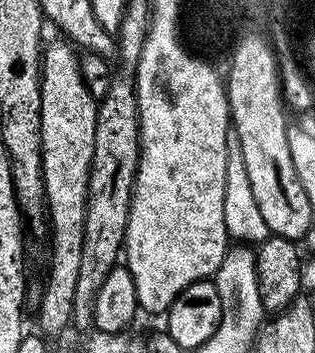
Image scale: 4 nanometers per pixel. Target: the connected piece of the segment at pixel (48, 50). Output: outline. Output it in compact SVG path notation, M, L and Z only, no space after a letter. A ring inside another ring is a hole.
M58 38L45 45L40 65L40 146L42 147L42 177L46 187L45 211L50 212L50 277L38 304L38 328L43 337L59 337L67 331L74 315L76 278L80 278L80 250L84 250L84 222L88 202L88 178L92 170L92 150L96 150L96 114L98 100L88 90L82 77L82 61L75 45L66 38Z

